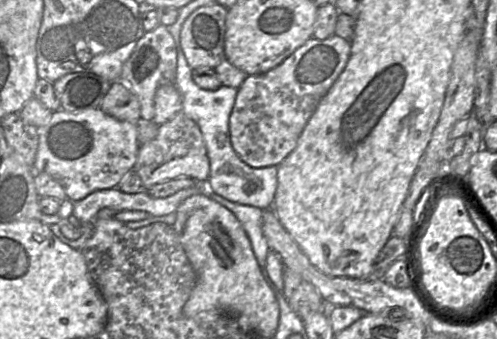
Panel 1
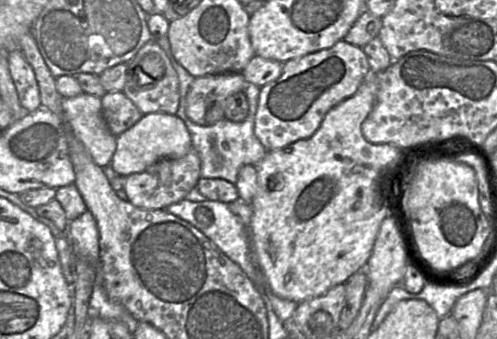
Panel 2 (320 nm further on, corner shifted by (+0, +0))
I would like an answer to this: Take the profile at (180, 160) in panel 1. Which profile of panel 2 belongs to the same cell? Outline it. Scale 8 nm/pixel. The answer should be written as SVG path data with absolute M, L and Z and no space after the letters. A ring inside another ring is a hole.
M194 149L177 159L161 159L146 170L126 177L124 190L128 201L142 209L165 210L168 206L182 201L199 181L201 160Z

